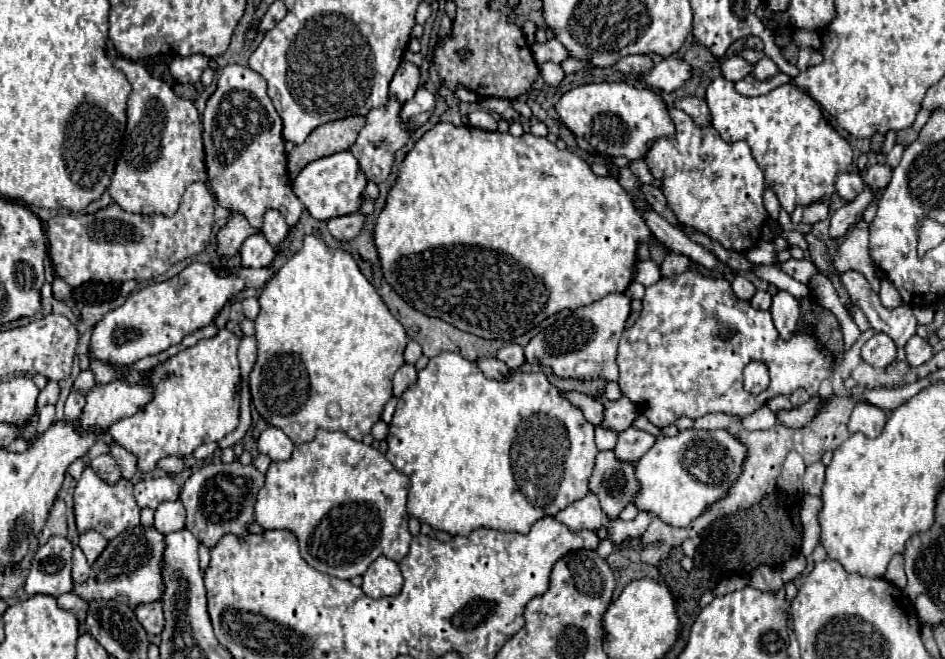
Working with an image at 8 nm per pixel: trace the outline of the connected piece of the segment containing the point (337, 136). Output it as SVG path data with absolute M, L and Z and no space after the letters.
M354 115L316 127L302 145L294 145L294 149L288 153L290 179L294 179L308 163L320 157L338 151L348 151L354 145L362 125L364 125L364 117Z

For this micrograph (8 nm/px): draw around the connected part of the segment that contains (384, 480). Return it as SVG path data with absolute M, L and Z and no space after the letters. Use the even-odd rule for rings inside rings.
M318 429L314 441L294 447L288 461L272 461L264 473L264 487L258 491L254 503L254 521L262 529L288 529L300 541L302 559L320 573L334 575L338 579L352 579L364 575L370 563L384 555L392 561L402 561L410 547L406 495L408 477L398 473L394 465L374 447L362 441L350 439L342 431Z

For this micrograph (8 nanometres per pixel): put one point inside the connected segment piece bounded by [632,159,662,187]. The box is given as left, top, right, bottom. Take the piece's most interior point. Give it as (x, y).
(639, 168)

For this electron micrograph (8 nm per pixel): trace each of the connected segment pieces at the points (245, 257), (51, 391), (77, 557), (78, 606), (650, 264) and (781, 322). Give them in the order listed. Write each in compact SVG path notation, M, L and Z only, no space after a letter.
M262 233L250 235L240 247L240 259L244 267L268 267L276 257L276 249L266 241Z
M48 381L48 385L38 395L38 409L44 407L46 403L56 403L58 397L60 397L60 385L56 381Z
M74 547L74 561L72 561L72 579L76 583L84 583L88 579L90 565L86 563L86 557L80 547Z
M64 593L64 595L60 595L56 601L58 601L58 605L60 605L62 609L70 609L70 611L78 617L80 627L84 625L86 611L88 611L88 603L86 603L84 599L80 599L80 597L74 595L74 593Z
M652 259L636 263L634 281L642 283L644 287L648 287L648 285L654 285L654 283L656 283L660 277L662 277L662 275L660 275L660 265L658 265L658 263L654 263Z
M778 291L772 297L770 313L772 313L776 329L780 331L780 337L788 339L796 331L796 321L800 315L800 301L786 291Z

